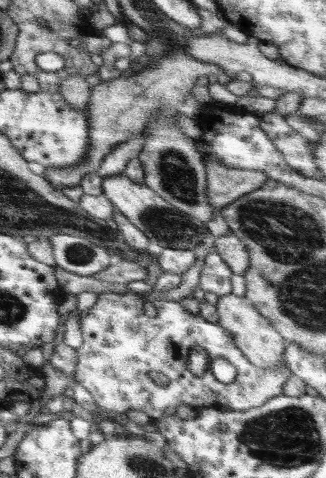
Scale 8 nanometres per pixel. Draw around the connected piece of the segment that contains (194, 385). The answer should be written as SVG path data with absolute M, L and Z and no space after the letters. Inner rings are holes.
M128 291L126 294L100 294L98 296L98 300L96 303L94 303L94 306L92 308L89 308L88 310L81 311L80 315L80 330L81 335L83 338L82 344L75 348L77 352L77 365L75 368L75 382L78 382L78 384L81 384L92 394L94 398L94 402L97 404L98 408L104 409L110 412L115 413L122 413L129 410L135 410L143 412L144 414L147 414L152 419L159 419L163 416L170 416L174 414L174 412L180 408L180 406L193 406L198 409L205 409L208 407L218 407L219 405L227 406L230 410L238 410L238 411L244 411L248 410L254 407L262 406L264 403L267 402L267 400L270 400L271 398L274 398L274 396L282 395L282 386L286 384L286 381L288 378L290 378L291 370L290 367L286 364L285 359L284 363L281 364L281 367L279 369L265 369L260 368L259 366L253 365L247 358L244 356L244 353L235 345L234 339L232 338L232 335L227 332L225 328L222 328L222 326L219 325L219 323L212 323L208 320L204 319L204 316L201 314L195 315L194 313L188 312L180 303L174 302L174 300L154 300L152 301L152 304L154 304L154 308L157 310L156 316L147 316L146 312L144 311L144 299L142 299L142 296L132 292ZM192 347L202 347L206 352L208 353L209 360L214 360L215 358L218 358L221 356L222 358L225 358L230 362L230 364L233 364L237 368L237 375L236 378L229 382L228 384L224 384L223 382L220 382L219 380L216 380L216 377L212 374L212 371L208 370L206 371L202 376L194 376L188 369L187 369L187 363L186 360L189 357L189 352ZM152 370L156 370L156 372L162 372L162 374L165 374L168 377L168 385L166 386L160 386L148 375L148 372L152 372Z

